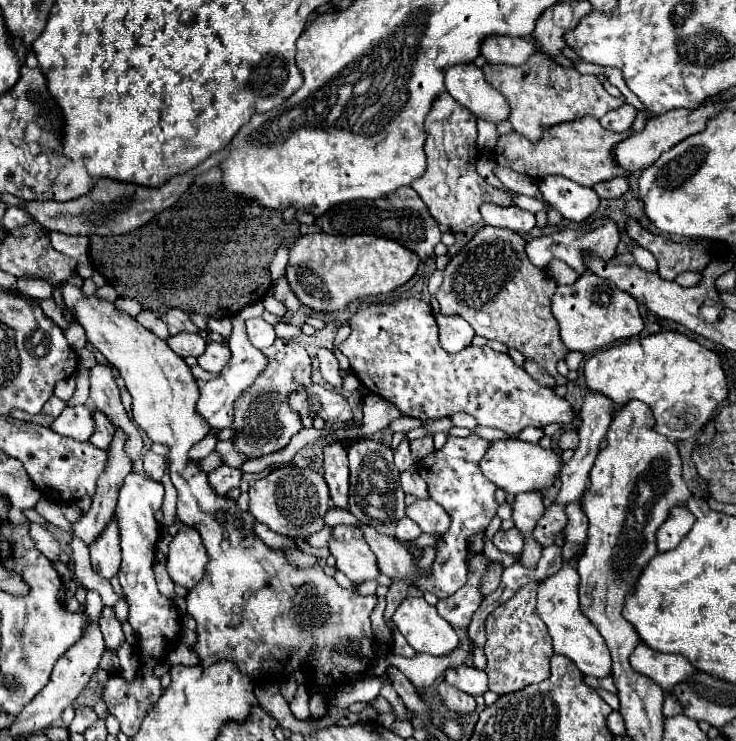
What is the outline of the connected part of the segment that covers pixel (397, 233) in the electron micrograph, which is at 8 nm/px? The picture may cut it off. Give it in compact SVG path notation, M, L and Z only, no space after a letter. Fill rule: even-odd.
M400 187L398 191L382 197L382 199L362 199L362 201L350 201L332 207L322 217L316 219L316 225L330 235L378 235L392 239L414 253L420 255L420 259L434 257L434 247L440 241L442 233L438 229L438 223L430 217L424 201L418 197L418 193L412 187Z

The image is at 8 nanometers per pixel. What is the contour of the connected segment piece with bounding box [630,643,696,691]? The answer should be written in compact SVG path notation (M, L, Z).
M640 643L634 653L630 655L630 665L650 677L656 685L660 685L664 691L674 689L674 685L686 681L686 677L694 675L694 667L690 665L690 661L686 661L686 657L682 655L662 655L654 649L650 649L648 645Z

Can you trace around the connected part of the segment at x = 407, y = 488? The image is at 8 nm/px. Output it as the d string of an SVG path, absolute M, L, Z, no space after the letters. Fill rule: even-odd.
M410 467L400 475L400 483L404 493L416 495L418 499L428 499L428 485L422 481L422 477L416 473L416 467Z

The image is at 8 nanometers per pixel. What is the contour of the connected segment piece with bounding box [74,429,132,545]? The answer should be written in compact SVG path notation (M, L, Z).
M116 429L116 437L108 449L108 465L100 475L96 495L92 497L92 507L82 515L78 523L74 523L74 533L86 545L92 545L102 535L102 529L106 529L106 525L110 523L124 477L132 471L132 463L124 453L124 439L126 435L122 433L122 429Z

